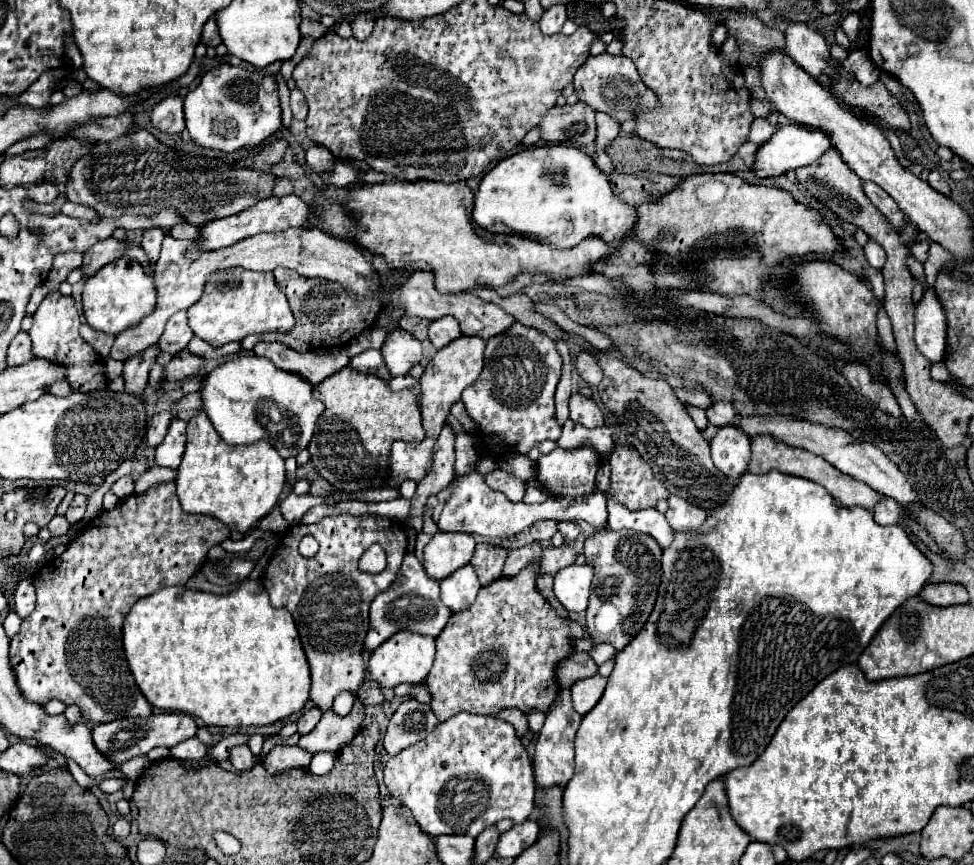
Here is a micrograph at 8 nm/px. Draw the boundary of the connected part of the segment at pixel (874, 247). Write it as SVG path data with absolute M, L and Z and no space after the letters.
M869 240L865 244L863 250L865 250L865 256L867 256L869 264L871 264L873 268L881 270L881 268L883 268L883 264L885 264L885 250L881 248L881 245L873 240Z

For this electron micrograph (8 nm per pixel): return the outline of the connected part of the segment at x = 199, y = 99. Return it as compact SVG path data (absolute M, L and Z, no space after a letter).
M219 66L209 70L201 84L193 88L185 98L185 122L191 138L201 144L203 148L217 148L223 152L235 152L241 148L257 148L267 138L271 138L277 130L281 130L281 106L279 106L279 92L273 74L253 72L243 66Z

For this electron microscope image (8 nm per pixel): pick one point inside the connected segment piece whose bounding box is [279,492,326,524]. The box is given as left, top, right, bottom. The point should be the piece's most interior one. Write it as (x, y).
(293, 507)

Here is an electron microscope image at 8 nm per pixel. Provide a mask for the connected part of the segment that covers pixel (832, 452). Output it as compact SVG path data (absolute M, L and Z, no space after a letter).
M749 416L749 418L739 418L739 428L753 436L753 434L761 434L761 432L767 432L771 434L775 440L783 440L787 444L793 444L797 448L803 448L807 452L813 452L813 454L819 454L823 456L827 462L831 462L839 472L859 480L859 482L867 482L875 492L887 496L887 498L893 498L897 500L899 504L903 504L903 520L901 520L901 526L909 528L931 552L935 554L941 554L945 556L945 552L941 548L937 548L935 540L929 536L927 528L923 528L923 524L915 518L915 514L911 512L911 504L923 504L917 496L917 492L911 488L911 484L907 482L907 478L903 476L903 472L879 450L875 448L873 444L867 444L867 442L861 442L861 440L855 440L851 434L843 432L843 430L833 430L833 428L827 428L827 426L819 426L819 424L811 424L807 420L797 420L797 418L785 418L785 416L773 416L773 420L761 420L759 416Z

